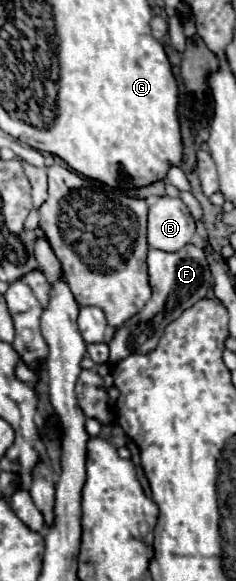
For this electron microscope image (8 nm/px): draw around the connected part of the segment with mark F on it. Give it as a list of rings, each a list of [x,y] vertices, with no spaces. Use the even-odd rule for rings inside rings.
[[[186,245],[178,253],[166,253],[158,249],[148,251],[148,281],[152,283],[152,297],[138,313],[132,317],[122,329],[116,331],[110,341],[110,361],[118,363],[132,353],[150,353],[156,349],[164,329],[168,323],[178,319],[186,309],[190,309],[196,301],[206,297],[206,289],[212,289],[212,273],[206,261],[206,255],[196,245]]]

